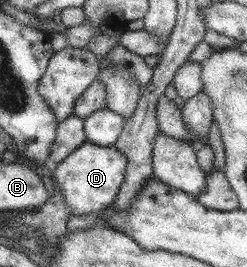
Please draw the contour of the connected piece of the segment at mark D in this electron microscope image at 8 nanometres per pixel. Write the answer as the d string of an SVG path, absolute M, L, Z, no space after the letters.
M90 142L83 143L62 162L51 166L53 181L64 197L71 215L100 213L110 206L121 189L128 165L125 154L118 152L114 145L102 148Z

